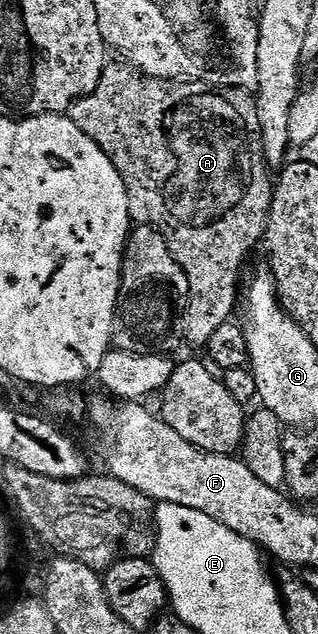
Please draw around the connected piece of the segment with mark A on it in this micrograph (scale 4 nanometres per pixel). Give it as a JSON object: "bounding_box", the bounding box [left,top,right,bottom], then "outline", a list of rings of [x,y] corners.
{"bounding_box":[69,62,273,350],"outline":[[[109,62],[101,74],[101,82],[97,82],[97,90],[85,98],[81,98],[69,110],[71,121],[78,126],[83,133],[101,146],[103,153],[111,157],[115,168],[121,174],[125,182],[125,190],[129,198],[129,214],[136,225],[144,224],[150,228],[156,228],[165,239],[173,258],[185,270],[185,278],[189,278],[189,298],[187,309],[183,315],[183,340],[191,343],[199,350],[206,349],[209,337],[212,336],[220,326],[232,319],[236,314],[235,303],[240,303],[241,288],[239,292],[239,271],[251,252],[255,243],[262,241],[267,235],[267,219],[271,213],[271,194],[273,191],[273,172],[267,167],[267,159],[263,157],[263,143],[261,142],[261,126],[257,118],[259,109],[256,97],[250,91],[241,88],[225,88],[222,91],[211,86],[180,82],[177,80],[158,80],[140,72],[138,68],[130,63],[115,64]]]}

